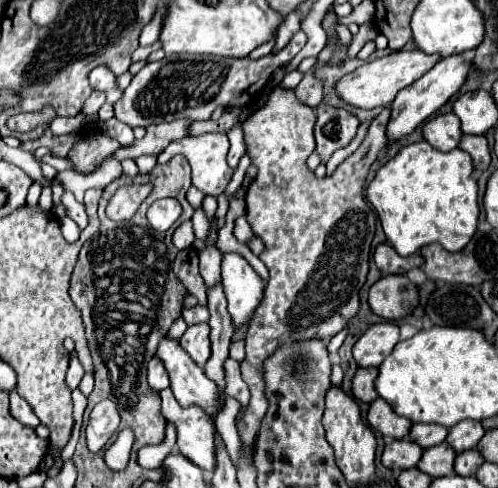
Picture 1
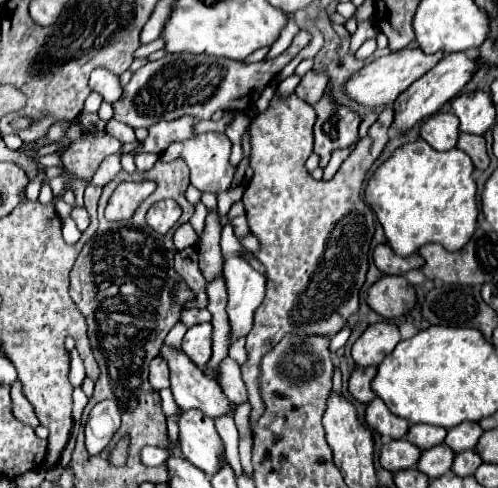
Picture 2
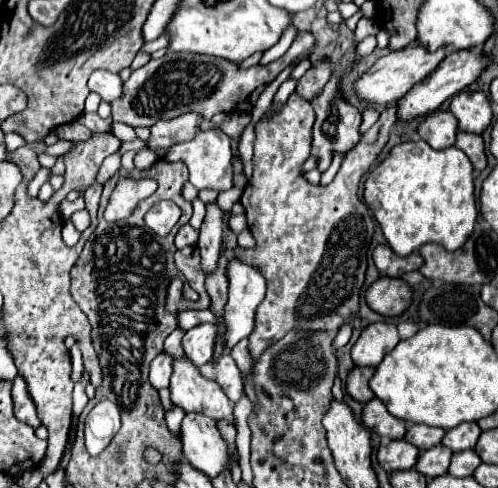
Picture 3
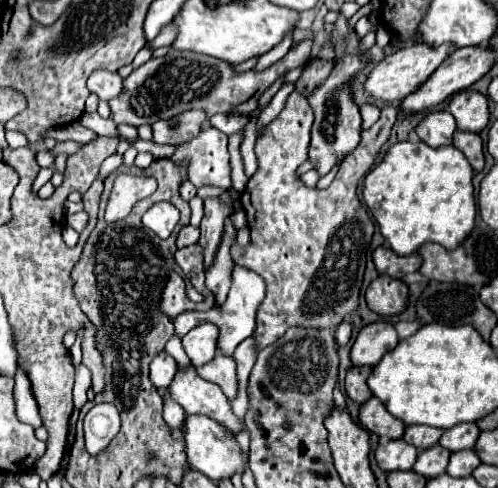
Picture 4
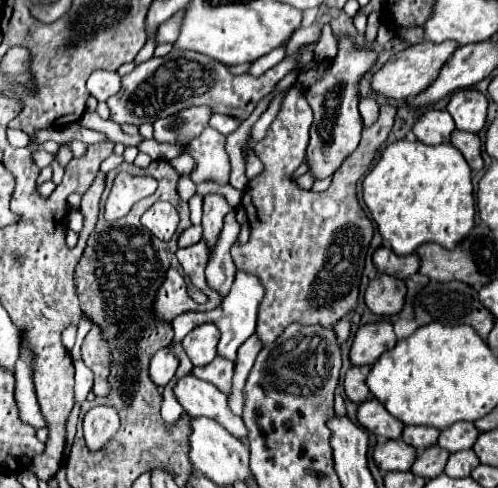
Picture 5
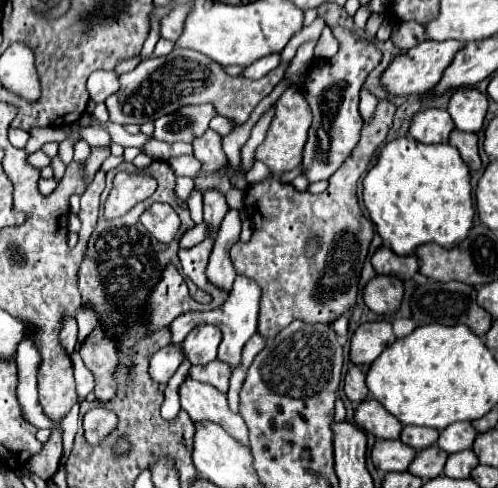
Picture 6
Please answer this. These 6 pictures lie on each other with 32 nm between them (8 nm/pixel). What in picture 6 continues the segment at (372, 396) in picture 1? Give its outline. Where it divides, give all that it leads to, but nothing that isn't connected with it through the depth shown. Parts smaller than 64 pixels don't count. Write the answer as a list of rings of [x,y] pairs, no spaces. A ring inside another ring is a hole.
[[[350,366],[346,376],[344,376],[344,394],[352,400],[352,402],[362,402],[368,398],[368,388],[364,384],[366,380],[366,372],[370,366]]]

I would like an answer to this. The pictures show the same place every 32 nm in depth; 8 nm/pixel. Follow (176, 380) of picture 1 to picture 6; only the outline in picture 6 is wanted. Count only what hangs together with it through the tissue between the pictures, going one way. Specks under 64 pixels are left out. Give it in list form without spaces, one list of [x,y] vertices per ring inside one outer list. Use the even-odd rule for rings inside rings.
[[[184,380],[180,390],[180,404],[192,418],[192,422],[214,422],[222,426],[234,440],[242,446],[250,446],[248,430],[240,414],[228,408],[226,394],[212,388],[210,384],[200,384],[196,380]]]

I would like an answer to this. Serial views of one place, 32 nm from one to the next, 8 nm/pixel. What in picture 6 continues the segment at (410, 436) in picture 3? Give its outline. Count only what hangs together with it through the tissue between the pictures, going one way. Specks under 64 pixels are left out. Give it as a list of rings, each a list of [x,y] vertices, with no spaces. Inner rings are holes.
[[[404,426],[400,440],[408,446],[412,446],[414,450],[422,450],[428,448],[432,444],[436,444],[438,440],[438,430],[434,428],[416,428],[416,426]]]

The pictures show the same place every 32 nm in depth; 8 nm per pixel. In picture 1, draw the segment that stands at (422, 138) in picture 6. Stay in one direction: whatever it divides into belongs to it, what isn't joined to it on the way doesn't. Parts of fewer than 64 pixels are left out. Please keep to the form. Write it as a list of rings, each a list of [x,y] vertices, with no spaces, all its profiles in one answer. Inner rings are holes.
[[[438,114],[422,126],[422,136],[436,150],[448,152],[452,148],[458,148],[458,142],[462,136],[460,120],[456,114]]]

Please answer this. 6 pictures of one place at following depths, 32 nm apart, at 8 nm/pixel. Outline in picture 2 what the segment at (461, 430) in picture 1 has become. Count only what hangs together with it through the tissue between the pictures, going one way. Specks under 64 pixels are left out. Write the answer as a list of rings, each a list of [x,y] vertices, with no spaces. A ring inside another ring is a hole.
[[[462,422],[454,428],[448,430],[444,444],[448,444],[454,452],[464,452],[464,450],[472,450],[478,442],[478,438],[482,436],[482,428],[478,422]]]

